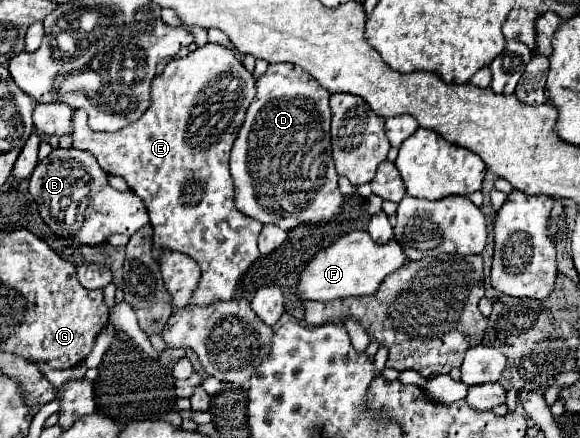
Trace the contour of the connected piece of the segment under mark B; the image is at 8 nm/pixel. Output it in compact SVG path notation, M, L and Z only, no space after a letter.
M55 148L45 160L41 160L31 178L29 192L39 204L41 218L61 238L75 238L81 244L99 244L111 234L135 234L149 224L149 214L143 200L127 192L117 192L107 182L107 172L97 164L91 152L77 148Z

